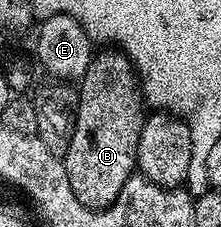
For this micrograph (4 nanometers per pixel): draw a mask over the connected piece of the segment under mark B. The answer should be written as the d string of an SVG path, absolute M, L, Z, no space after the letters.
M107 49L107 54L95 53L88 64L88 72L80 79L77 87L78 111L76 124L72 132L72 144L68 144L68 152L64 156L68 184L72 184L72 192L76 192L76 200L90 210L107 210L120 196L124 184L135 177L138 164L138 141L144 121L144 95L140 89L140 81L135 73L134 65L125 54L117 49Z

